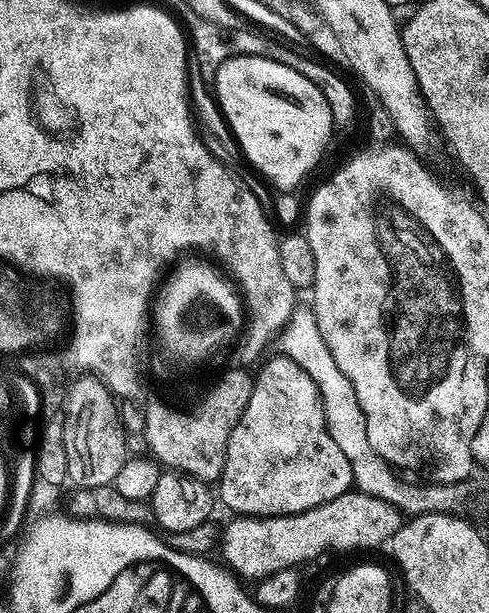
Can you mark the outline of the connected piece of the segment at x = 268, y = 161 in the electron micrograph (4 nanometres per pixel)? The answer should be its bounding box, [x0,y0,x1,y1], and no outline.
[217,55,335,193]

